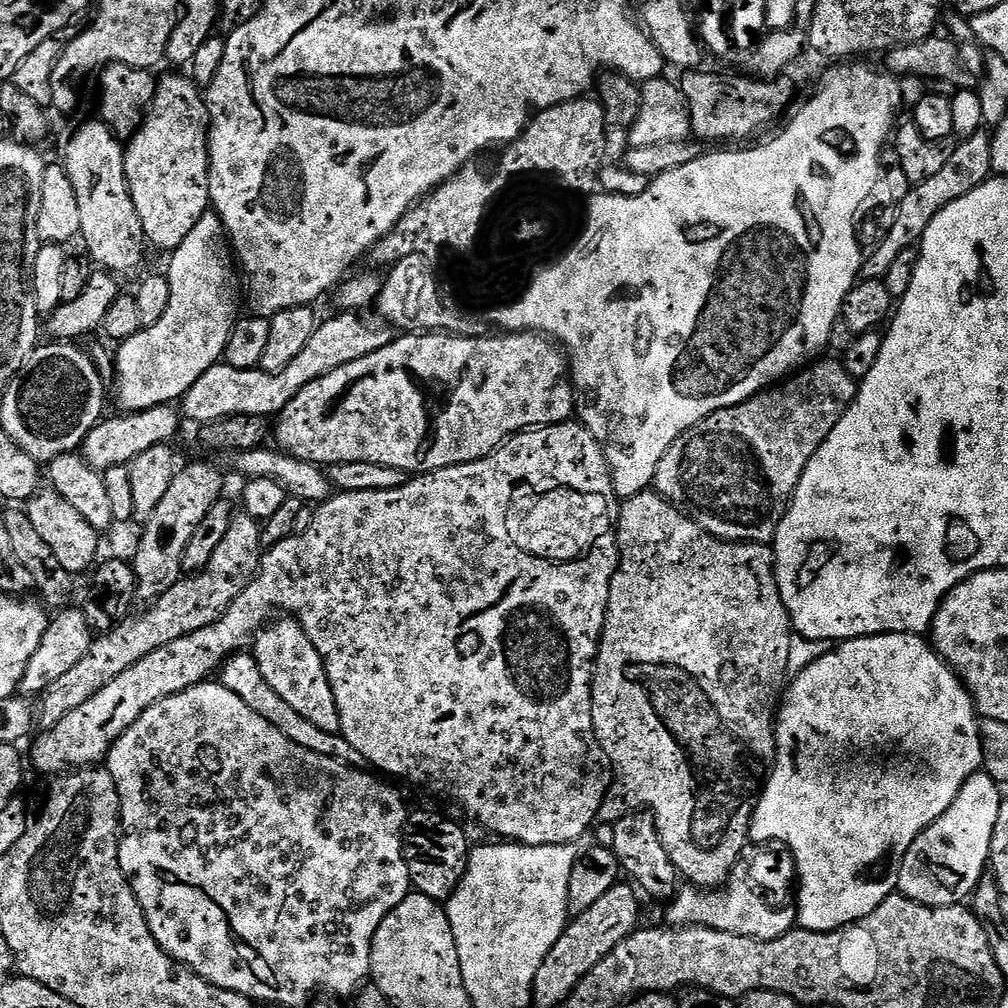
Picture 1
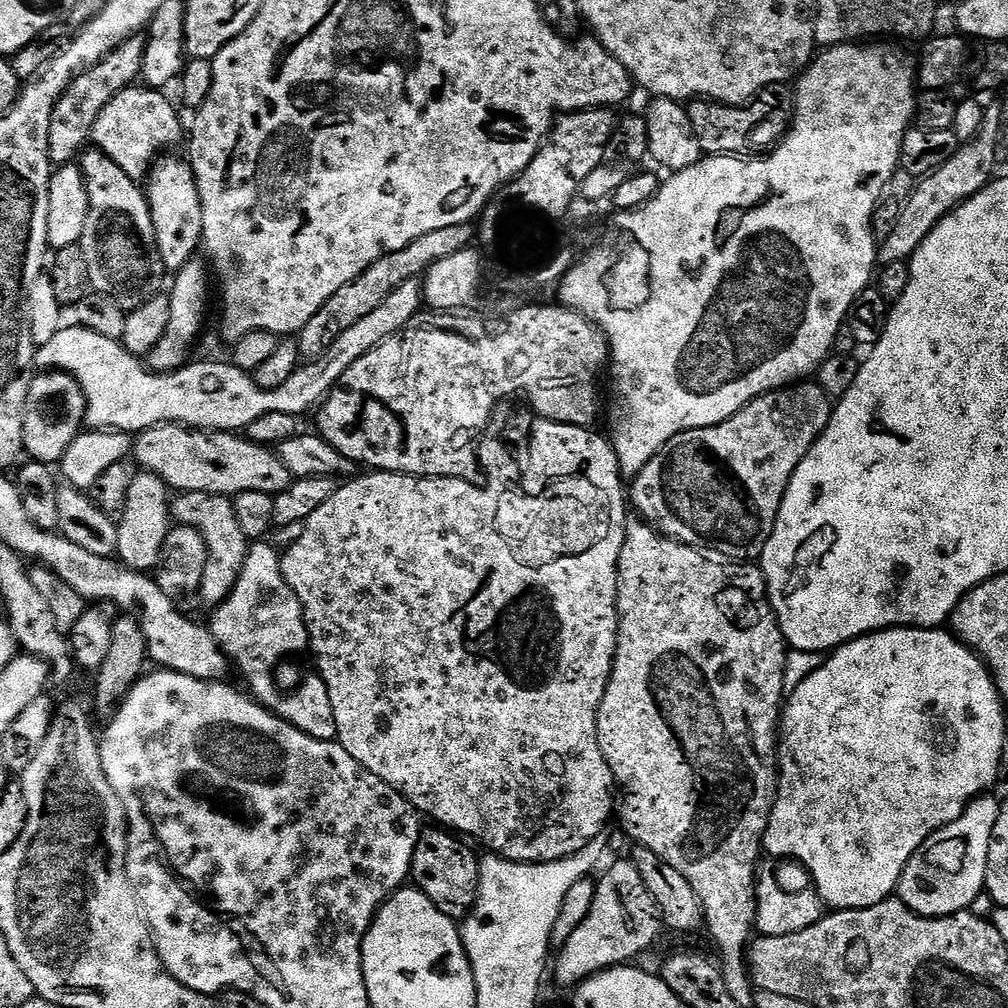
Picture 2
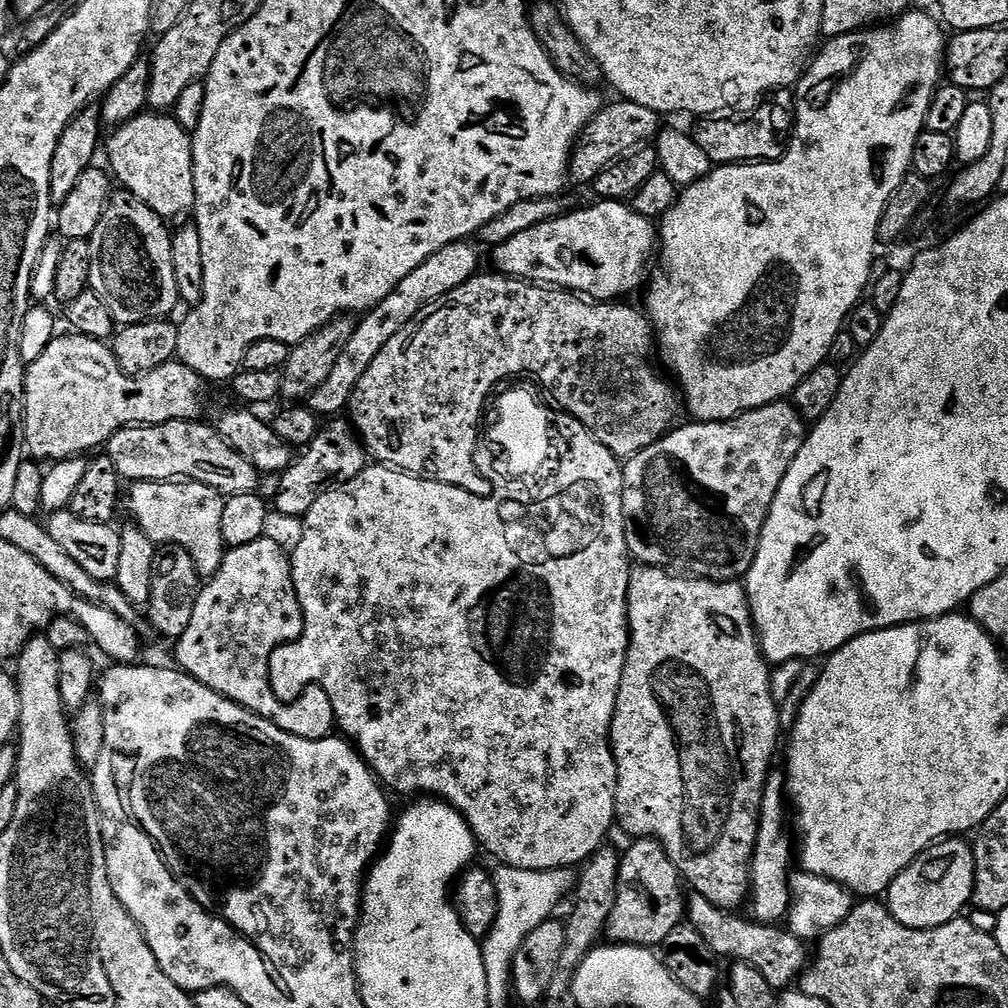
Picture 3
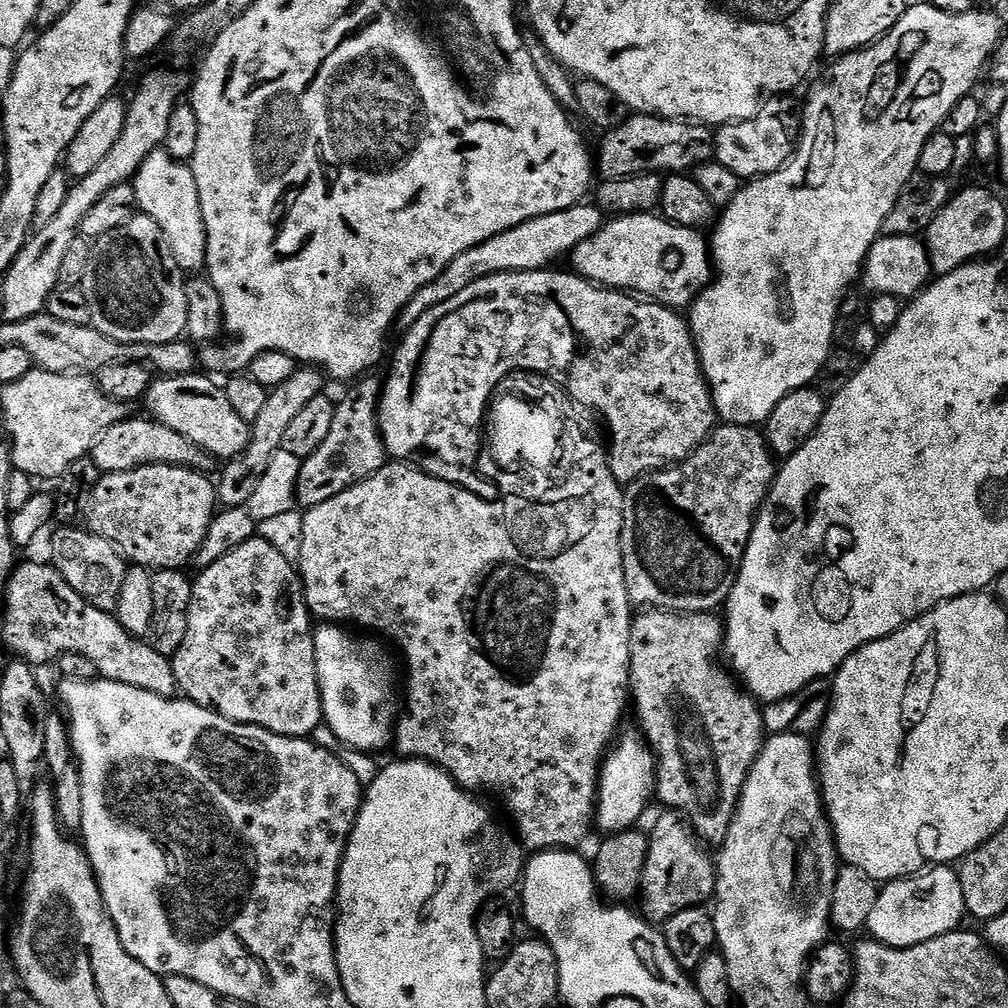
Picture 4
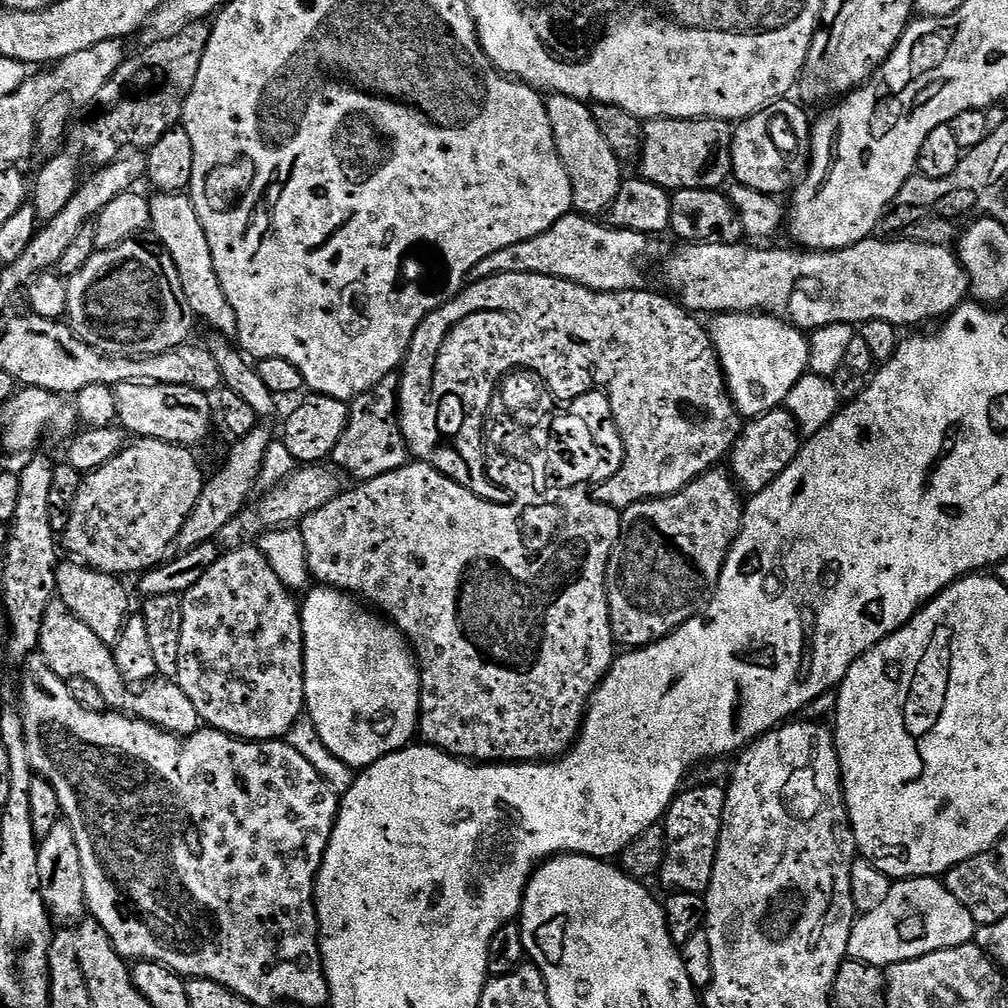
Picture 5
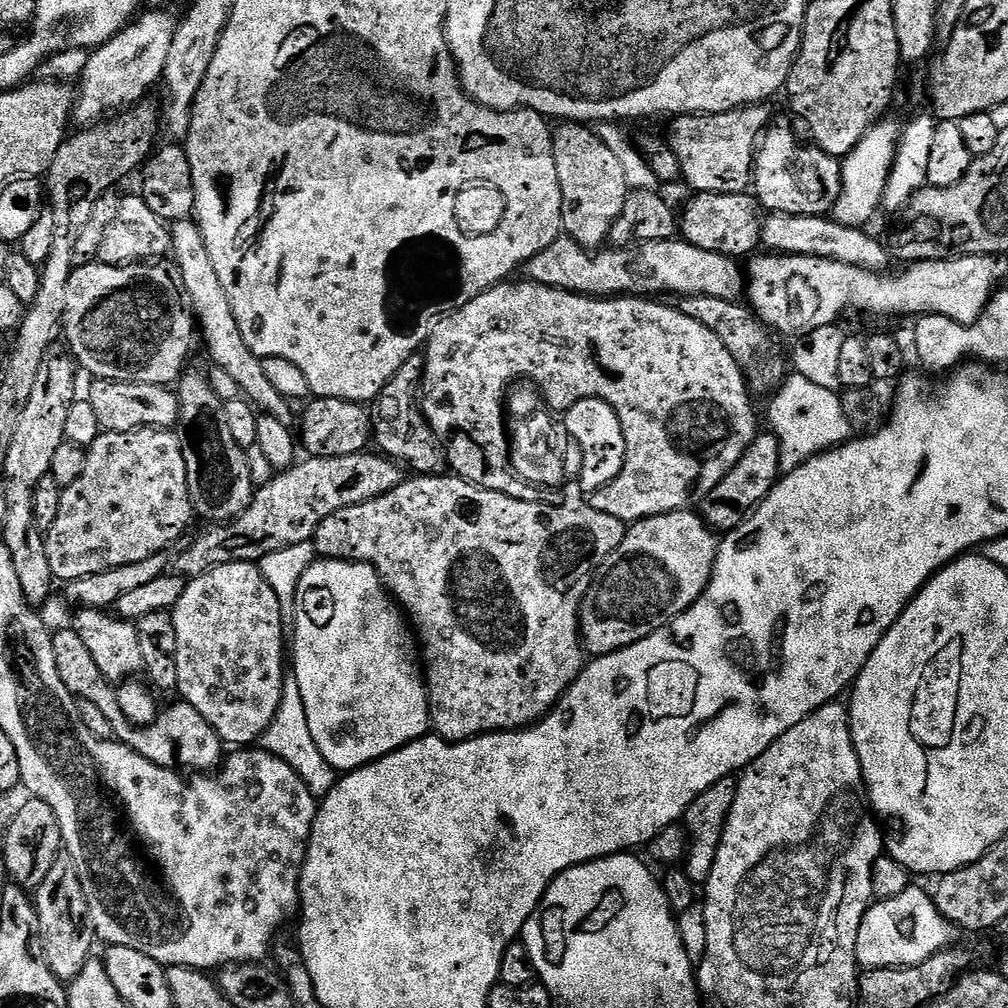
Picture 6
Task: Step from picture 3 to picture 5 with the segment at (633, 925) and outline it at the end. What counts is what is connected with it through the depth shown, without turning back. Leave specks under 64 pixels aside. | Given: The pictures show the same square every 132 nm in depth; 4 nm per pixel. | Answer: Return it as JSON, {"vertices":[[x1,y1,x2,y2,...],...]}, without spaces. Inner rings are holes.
{"vertices":[[716,784,685,787,664,813,664,833,668,839,666,858,658,873,658,880,672,892,707,893,710,878,714,878,714,862,718,854,720,831,724,825,724,803,728,793]]}

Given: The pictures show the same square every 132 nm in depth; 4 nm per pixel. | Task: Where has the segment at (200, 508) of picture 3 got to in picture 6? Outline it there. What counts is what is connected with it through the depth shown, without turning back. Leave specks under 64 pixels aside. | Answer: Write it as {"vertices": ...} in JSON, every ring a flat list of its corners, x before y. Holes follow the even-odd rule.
{"vertices":[[146,428,130,430,129,432,106,432,101,431,100,437,86,449,88,457,82,474,69,488,62,491,62,506,58,506,58,519,54,526,44,537,46,542,46,558,50,558,50,570,57,581,67,582,74,578,82,578,86,574,102,574,102,570,110,570,114,566,130,566,130,562,142,562,142,558,150,558,159,552,167,553,168,547,183,534,188,528,188,523,194,520,192,503,190,502,190,490,186,478,186,462,182,459,180,439,175,431,167,428]]}

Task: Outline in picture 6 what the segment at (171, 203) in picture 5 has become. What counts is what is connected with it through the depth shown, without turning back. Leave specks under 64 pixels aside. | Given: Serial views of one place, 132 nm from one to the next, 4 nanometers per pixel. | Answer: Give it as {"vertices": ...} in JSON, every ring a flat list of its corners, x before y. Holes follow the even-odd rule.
{"vertices":[[195,219,175,221,171,225,172,250,171,259,180,272,180,283,184,285,184,294,190,311,198,325,198,336,204,339,204,348,215,367,221,368,238,382,241,393,261,413,273,416,285,422,291,421,293,405,272,383,266,379,262,371,262,359,253,354,250,346,246,346,246,338,242,338,242,330,238,330,238,322,234,318,234,310,230,310,230,298,226,298,226,290,222,290,222,282,218,282,218,273,214,270,214,262,210,262,210,250,206,250,206,242,200,233,200,225]]}

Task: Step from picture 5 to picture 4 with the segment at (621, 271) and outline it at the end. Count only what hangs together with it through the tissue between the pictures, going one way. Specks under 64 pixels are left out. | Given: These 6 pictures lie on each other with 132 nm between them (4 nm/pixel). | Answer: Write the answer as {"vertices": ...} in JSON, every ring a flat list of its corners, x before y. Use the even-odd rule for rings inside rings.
{"vertices":[[581,202,566,210,558,210,554,214,542,214,538,218,530,218,502,234,494,234,486,242,458,254,442,274,434,282,422,286,410,302,400,312,399,323,407,326,418,322,426,310,434,310,442,302,454,298,461,290,466,290,470,282,478,282,487,276,499,272,538,272,547,269,555,260,560,260,571,254,578,245,586,242,586,238,594,235,601,224,605,223,605,213,601,212,592,202]]}

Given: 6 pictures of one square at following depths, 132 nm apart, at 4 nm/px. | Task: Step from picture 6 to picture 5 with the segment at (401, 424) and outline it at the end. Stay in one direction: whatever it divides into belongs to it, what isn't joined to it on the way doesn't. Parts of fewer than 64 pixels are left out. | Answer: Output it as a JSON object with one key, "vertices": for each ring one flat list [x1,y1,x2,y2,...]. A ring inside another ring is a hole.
{"vertices":[[391,372,348,404,348,428,342,430,342,438,338,438,338,446,334,446,330,457,345,477,353,476,356,482,373,480,409,464,408,443,400,429,399,395,400,376]]}

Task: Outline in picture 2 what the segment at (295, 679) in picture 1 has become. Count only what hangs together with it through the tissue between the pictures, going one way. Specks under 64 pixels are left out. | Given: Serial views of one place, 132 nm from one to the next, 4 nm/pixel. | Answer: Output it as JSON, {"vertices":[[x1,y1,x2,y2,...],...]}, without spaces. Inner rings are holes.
{"vertices":[[256,542,249,547,234,590,221,604,211,609,210,631,216,640,216,647,228,657,231,667,235,671,237,668,241,678,248,683,247,691,272,715,293,724,310,738,336,740,330,690,326,690,326,682,319,674,306,677,300,689,289,696,283,696,276,689,276,680,272,677,279,660,309,647,304,607,282,574,280,557,281,553,268,542]]}

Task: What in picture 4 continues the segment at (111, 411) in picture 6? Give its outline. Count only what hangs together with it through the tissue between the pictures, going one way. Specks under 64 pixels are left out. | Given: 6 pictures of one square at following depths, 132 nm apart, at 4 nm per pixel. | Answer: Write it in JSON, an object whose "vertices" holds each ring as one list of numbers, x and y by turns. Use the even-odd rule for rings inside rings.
{"vertices":[[169,375,167,378,153,379,148,385,146,397,146,405,152,411,149,412,151,419,170,426,170,430,178,430,182,438,194,442,194,446,217,461,230,461,246,450,252,437,249,421,238,418,238,414,230,410,230,398,226,398,223,387,215,384,211,375,196,375]]}

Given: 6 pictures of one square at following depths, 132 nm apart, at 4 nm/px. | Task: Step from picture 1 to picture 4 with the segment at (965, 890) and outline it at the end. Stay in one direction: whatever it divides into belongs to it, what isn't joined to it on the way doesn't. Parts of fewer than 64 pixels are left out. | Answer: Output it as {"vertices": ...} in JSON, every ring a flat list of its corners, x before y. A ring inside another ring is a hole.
{"vertices":[[932,866,915,876,906,876,902,880,893,880,885,883,879,889,874,910,870,910,867,935,871,939,882,942,891,948,905,948,918,946,922,942,930,942,930,938,938,938,947,932,955,932,966,920,966,909,962,898,962,882,959,871,952,866]]}

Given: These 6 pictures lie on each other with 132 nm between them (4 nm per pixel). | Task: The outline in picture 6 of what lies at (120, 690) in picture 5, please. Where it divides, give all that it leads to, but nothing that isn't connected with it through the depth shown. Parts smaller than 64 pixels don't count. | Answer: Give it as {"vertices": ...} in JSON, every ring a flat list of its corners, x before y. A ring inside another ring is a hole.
{"vertices":[[64,626,61,632,53,631,52,645,54,662,58,662,58,678,62,678,66,690,70,690,79,699,94,702,94,706,106,714,113,737,120,743,163,768,172,768,175,760,181,764,181,769,193,768,191,771,196,774,208,774,221,767,226,756,226,745,214,726,210,726,210,722,206,722,206,718,202,718,194,706,183,702,175,702,169,708,167,705,155,722,145,728,138,728,130,722,130,718,126,718,126,714,122,714,122,709,118,707,116,688,108,683,102,670,98,670,94,658,90,658,90,650,86,650,82,638,78,638,71,627]]}

